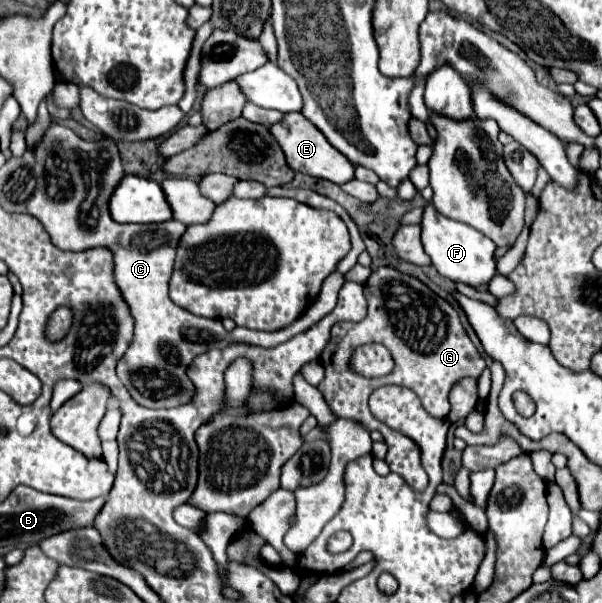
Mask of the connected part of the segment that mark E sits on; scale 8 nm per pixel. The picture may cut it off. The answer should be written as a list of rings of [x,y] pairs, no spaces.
[[[288,113],[284,115],[284,119],[276,125],[270,127],[272,135],[276,137],[276,141],[280,143],[288,165],[298,171],[298,173],[306,173],[318,179],[328,179],[336,185],[344,185],[348,181],[354,179],[352,169],[356,169],[338,149],[334,149],[328,139],[302,115],[302,113]]]

